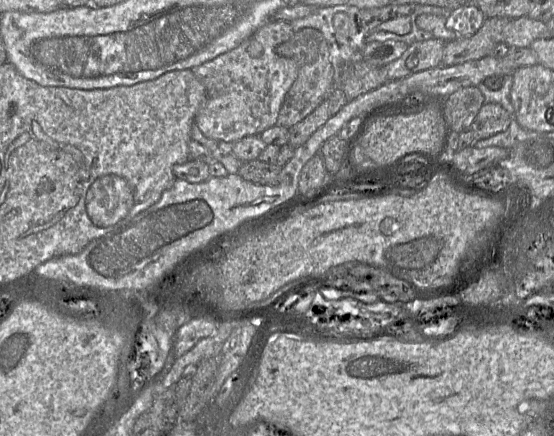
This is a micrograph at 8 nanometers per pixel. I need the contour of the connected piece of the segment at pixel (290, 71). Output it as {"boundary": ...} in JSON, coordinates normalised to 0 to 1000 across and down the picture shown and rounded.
{"boundary":[[[487,46],[426,110],[347,158],[370,197],[375,222],[372,241],[352,266],[352,282],[370,312],[422,328],[442,312],[469,310],[498,287],[513,222],[538,172],[534,144],[502,126],[498,110],[529,78],[531,69],[522,50]]]}

